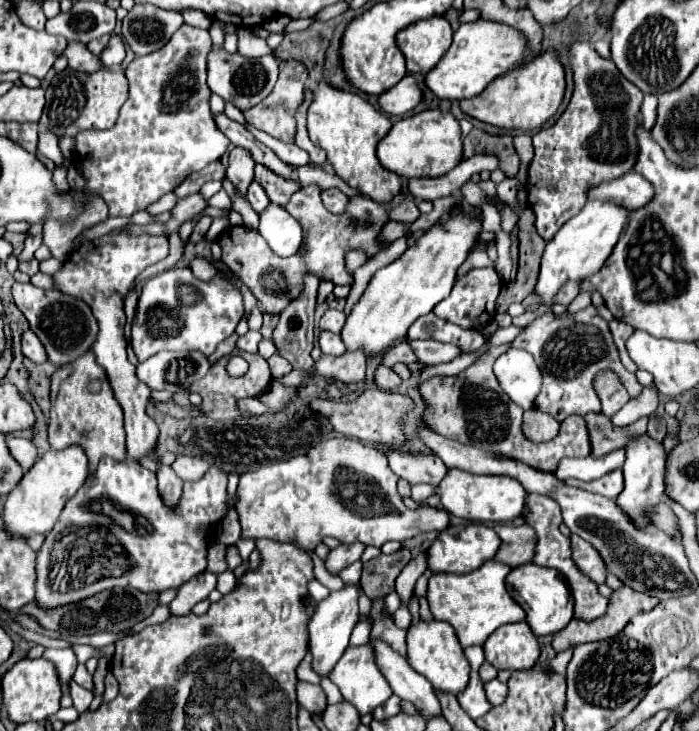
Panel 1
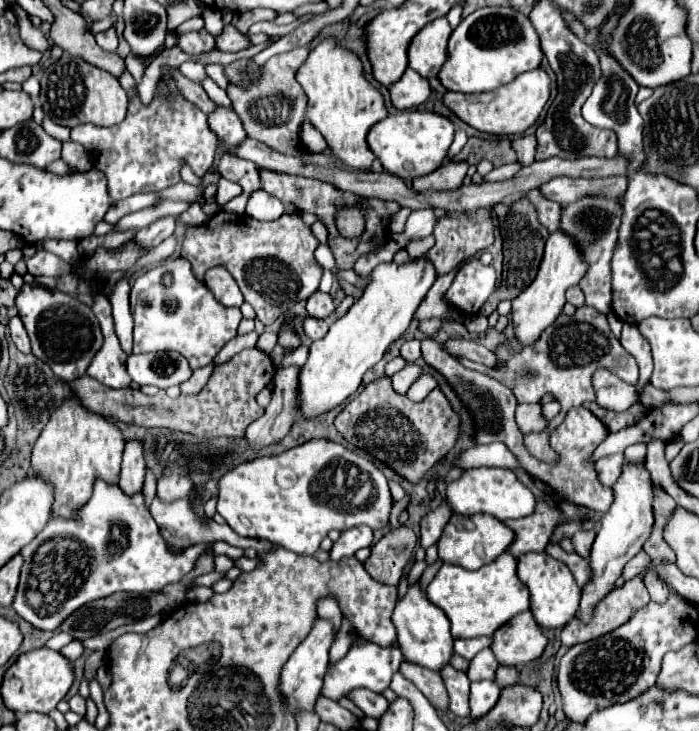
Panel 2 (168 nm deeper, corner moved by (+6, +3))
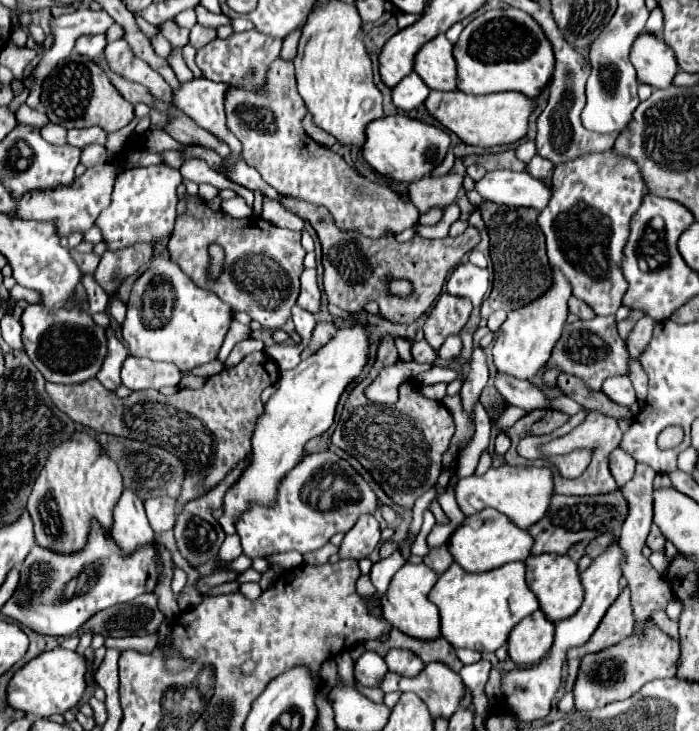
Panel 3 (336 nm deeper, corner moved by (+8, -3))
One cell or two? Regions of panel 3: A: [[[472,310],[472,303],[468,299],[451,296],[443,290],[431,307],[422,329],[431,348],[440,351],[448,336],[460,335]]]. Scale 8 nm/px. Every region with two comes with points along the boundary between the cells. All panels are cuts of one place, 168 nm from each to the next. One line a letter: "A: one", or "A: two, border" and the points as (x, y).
A: one

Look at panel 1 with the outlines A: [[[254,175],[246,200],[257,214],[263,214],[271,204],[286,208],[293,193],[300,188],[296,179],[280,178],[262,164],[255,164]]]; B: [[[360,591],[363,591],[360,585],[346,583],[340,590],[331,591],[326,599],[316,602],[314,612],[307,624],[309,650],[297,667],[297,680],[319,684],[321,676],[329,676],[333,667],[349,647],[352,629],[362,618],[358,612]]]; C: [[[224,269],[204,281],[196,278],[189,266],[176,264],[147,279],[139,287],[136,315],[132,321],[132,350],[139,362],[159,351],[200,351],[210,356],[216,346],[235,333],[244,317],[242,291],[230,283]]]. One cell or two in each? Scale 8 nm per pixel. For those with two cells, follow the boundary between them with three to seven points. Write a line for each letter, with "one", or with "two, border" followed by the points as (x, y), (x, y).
A: two, border (255, 179), (263, 188), (271, 203)
B: two, border (309, 650), (312, 657), (311, 666), (320, 676)
C: one

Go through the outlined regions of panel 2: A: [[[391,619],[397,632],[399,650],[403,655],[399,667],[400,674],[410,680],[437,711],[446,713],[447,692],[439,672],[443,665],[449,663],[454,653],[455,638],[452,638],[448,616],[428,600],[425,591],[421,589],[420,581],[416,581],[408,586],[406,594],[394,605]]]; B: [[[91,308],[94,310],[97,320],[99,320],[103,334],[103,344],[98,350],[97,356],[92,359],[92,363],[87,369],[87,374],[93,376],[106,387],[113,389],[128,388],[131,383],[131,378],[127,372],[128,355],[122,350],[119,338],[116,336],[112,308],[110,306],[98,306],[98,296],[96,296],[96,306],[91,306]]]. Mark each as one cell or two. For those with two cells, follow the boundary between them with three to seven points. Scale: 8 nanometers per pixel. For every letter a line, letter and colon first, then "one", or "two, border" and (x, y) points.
A: two, border (403, 659), (418, 663), (438, 673)
B: one

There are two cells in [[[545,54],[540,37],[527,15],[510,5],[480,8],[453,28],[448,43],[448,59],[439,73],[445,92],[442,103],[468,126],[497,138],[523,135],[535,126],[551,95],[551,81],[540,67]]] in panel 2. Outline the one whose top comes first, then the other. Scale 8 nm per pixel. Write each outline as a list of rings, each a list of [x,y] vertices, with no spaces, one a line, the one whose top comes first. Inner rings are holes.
[[[495,5],[480,8],[462,19],[453,28],[448,43],[448,59],[439,73],[439,80],[447,91],[464,93],[489,92],[512,82],[518,74],[540,67],[545,54],[540,37],[527,15],[510,5]]]
[[[538,67],[535,70],[518,74],[512,82],[489,92],[446,91],[442,97],[442,103],[462,122],[480,132],[493,134],[497,138],[510,138],[512,135],[517,137],[535,126],[550,98],[550,83],[548,74],[541,67]]]

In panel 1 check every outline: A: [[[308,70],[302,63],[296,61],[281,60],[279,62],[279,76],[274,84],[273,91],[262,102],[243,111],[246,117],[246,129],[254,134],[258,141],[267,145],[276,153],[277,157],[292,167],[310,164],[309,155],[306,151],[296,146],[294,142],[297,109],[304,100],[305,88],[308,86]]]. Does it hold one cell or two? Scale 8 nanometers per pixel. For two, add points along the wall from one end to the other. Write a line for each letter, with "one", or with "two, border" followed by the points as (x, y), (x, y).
A: two, border (248, 124), (264, 130), (280, 141), (293, 142)

